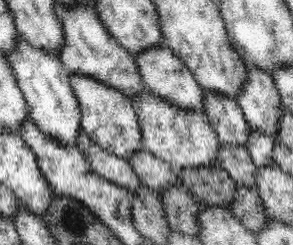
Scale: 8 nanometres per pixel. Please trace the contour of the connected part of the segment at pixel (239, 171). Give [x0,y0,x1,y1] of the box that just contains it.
[217,143,258,186]

